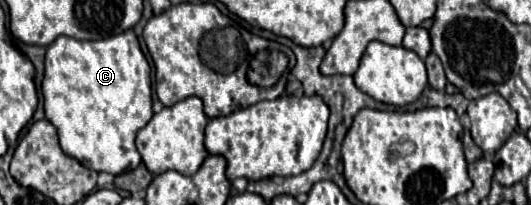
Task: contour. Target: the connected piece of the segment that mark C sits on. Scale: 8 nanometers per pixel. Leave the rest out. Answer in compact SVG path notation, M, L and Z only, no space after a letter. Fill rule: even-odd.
M133 30L103 40L75 40L59 36L45 54L45 74L41 82L45 118L57 128L63 152L95 172L123 174L141 164L135 148L135 134L153 116L151 110L151 66L139 48Z

